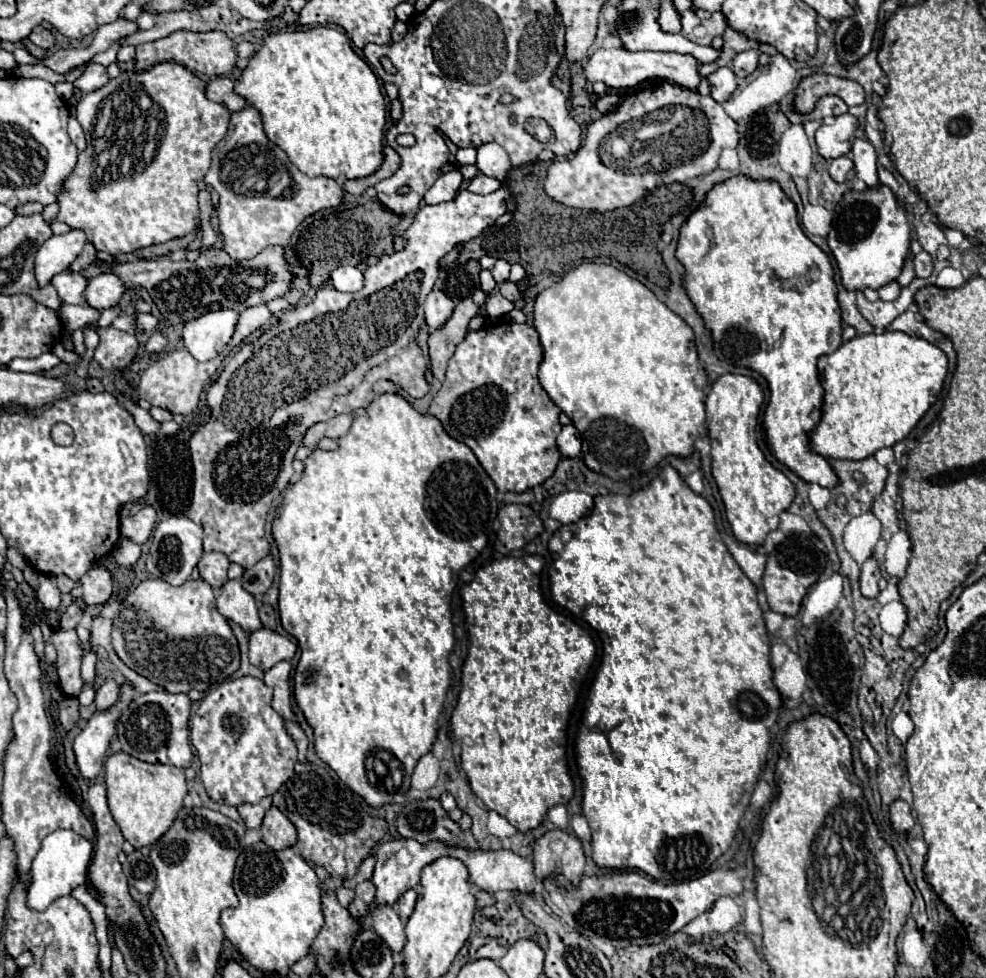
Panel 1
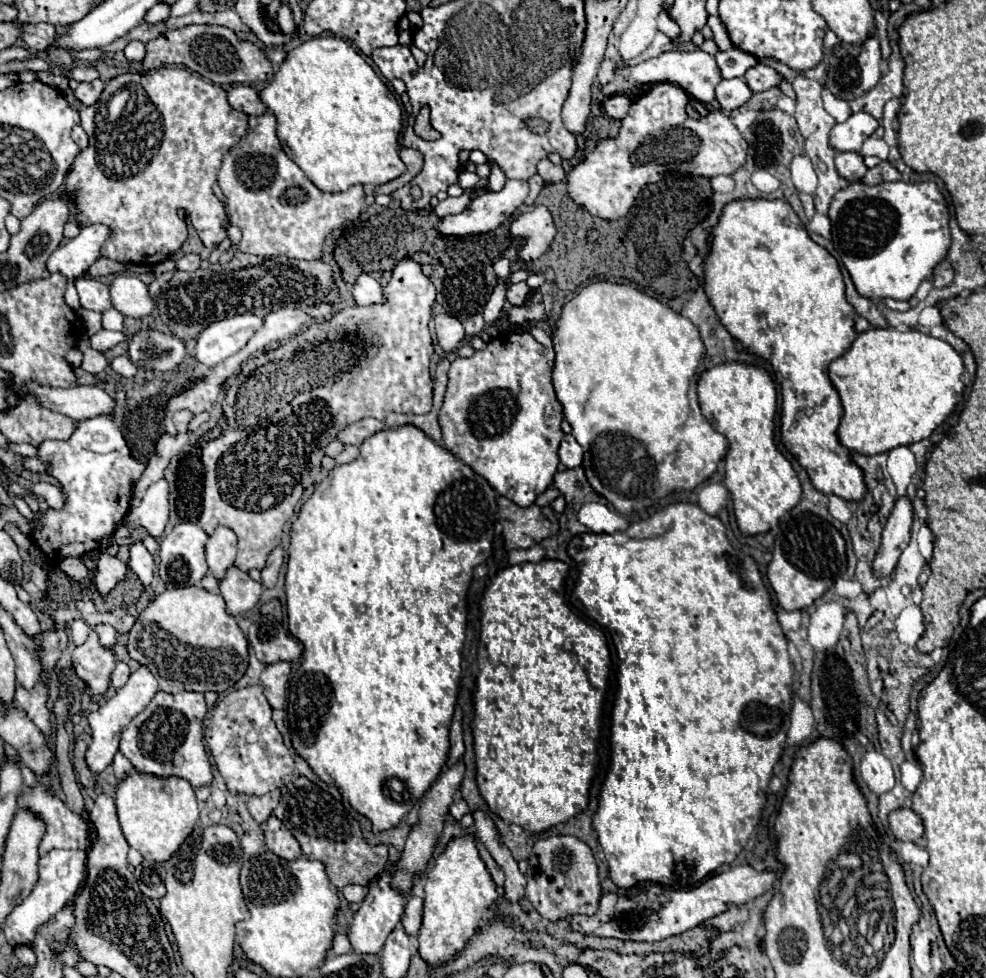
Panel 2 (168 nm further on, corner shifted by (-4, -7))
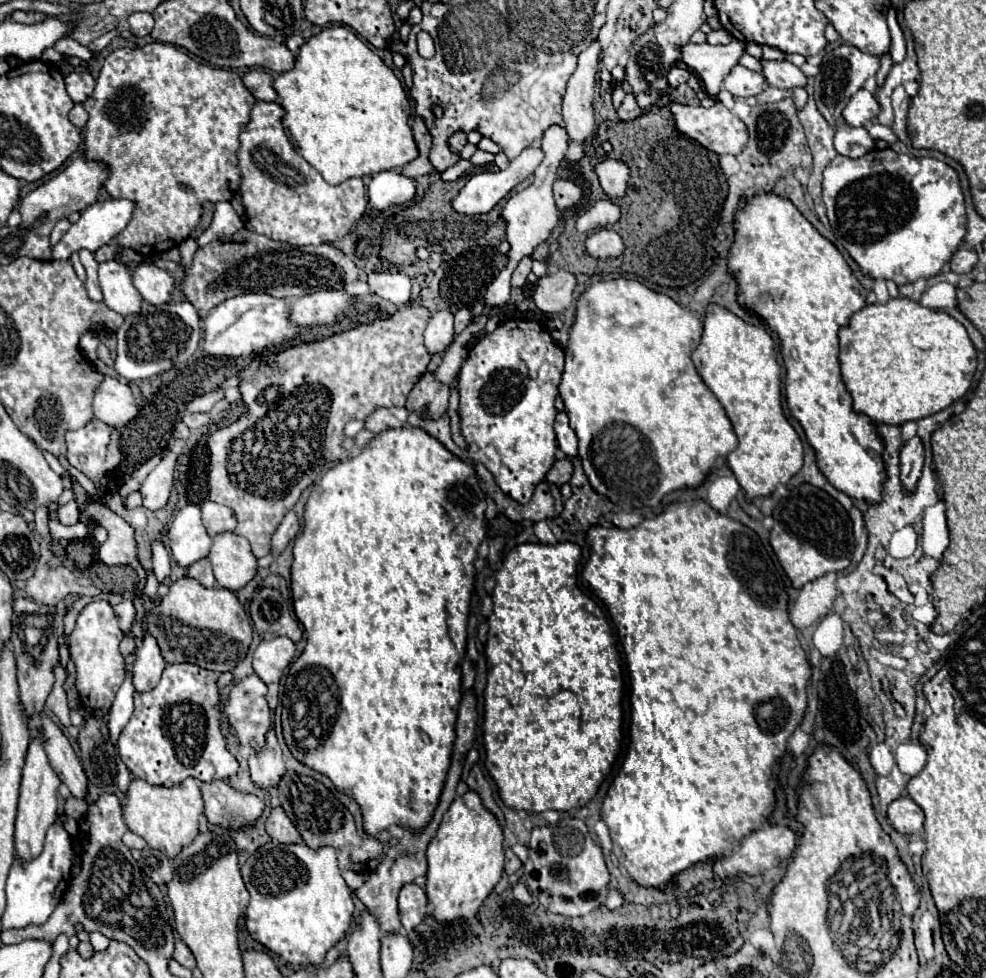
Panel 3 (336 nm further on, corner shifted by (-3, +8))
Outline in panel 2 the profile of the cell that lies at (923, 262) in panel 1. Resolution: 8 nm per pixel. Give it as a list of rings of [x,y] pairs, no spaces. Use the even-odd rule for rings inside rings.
[[[942,260],[936,268],[934,268],[934,276],[932,276],[932,284],[936,288],[942,288],[942,286],[948,286],[952,282],[952,266]]]

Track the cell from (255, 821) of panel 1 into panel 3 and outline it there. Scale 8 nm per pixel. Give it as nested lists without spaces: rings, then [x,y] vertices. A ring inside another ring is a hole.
[[[273,727],[267,731],[265,745],[261,749],[251,747],[249,769],[251,769],[251,779],[261,787],[275,785],[281,779],[281,773],[285,771],[285,763]]]

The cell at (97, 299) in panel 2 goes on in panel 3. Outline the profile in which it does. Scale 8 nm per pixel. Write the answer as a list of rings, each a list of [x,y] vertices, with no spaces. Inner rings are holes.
[[[105,261],[99,265],[99,285],[103,291],[103,301],[109,309],[119,315],[135,315],[145,303],[141,293],[131,281],[131,271],[119,261]]]

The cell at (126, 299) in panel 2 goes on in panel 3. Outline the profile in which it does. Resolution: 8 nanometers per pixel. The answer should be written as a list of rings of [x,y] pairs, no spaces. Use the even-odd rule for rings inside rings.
[[[141,263],[131,273],[133,285],[139,289],[141,297],[151,305],[163,305],[169,303],[171,293],[175,289],[175,277],[153,265],[153,263]]]

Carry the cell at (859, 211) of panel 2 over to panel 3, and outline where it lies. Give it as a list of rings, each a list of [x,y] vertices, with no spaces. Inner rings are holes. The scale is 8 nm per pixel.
[[[873,149],[871,153],[859,157],[859,159],[851,159],[851,157],[843,157],[837,155],[823,171],[823,191],[821,191],[823,203],[827,207],[827,217],[829,223],[833,227],[835,237],[841,241],[841,245],[847,249],[847,253],[857,261],[857,265],[861,267],[861,271],[871,277],[871,279],[891,279],[897,285],[905,285],[905,283],[915,283],[917,279],[929,279],[935,277],[953,257],[953,253],[959,249],[959,245],[965,239],[967,233],[967,215],[965,215],[965,195],[961,191],[961,181],[957,177],[957,171],[933,157],[909,157],[909,155],[899,155],[893,149]]]

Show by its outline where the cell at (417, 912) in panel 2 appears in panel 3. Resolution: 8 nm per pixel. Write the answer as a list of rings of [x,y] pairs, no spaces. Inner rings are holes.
[[[415,883],[403,885],[403,889],[399,893],[401,925],[407,931],[411,931],[423,921],[425,915],[427,915],[427,895],[425,895],[425,891]]]

